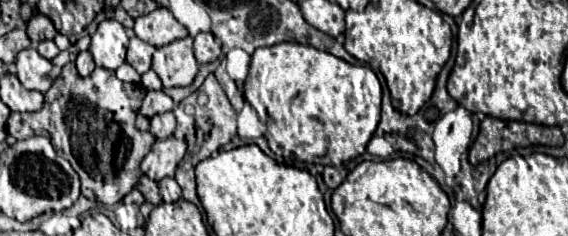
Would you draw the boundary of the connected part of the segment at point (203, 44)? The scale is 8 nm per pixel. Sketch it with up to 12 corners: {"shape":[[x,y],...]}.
{"shape":[[212,33],[194,37],[198,63],[212,63],[220,55],[220,45]]}

